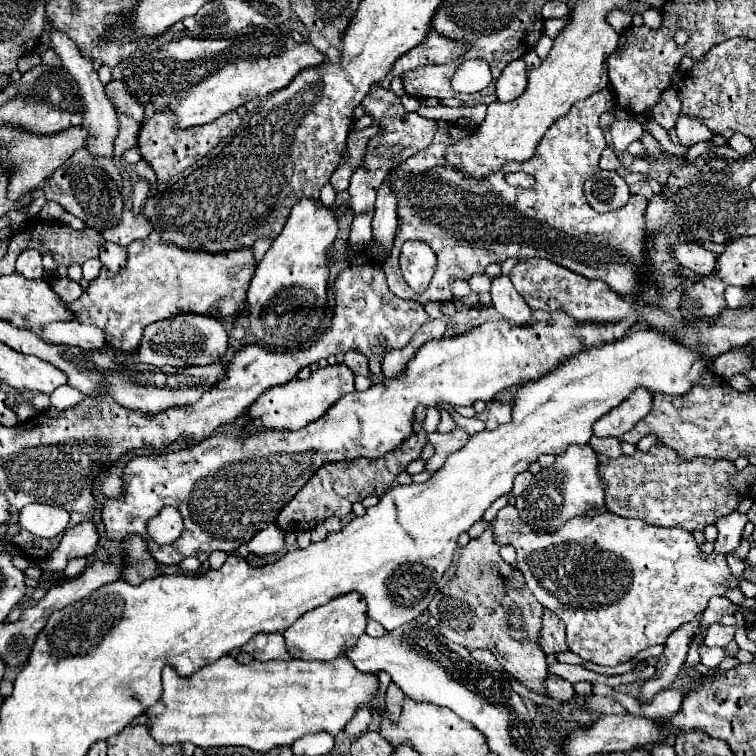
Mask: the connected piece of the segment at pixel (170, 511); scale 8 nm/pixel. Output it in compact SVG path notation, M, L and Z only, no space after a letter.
M162 507L162 511L146 523L146 529L156 543L174 543L182 533L182 515L174 507Z

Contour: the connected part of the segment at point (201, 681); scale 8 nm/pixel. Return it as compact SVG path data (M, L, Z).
M226 655L218 661L202 667L190 677L178 677L172 669L162 671L164 693L160 701L146 711L150 717L148 729L158 743L194 743L198 747L226 747L242 745L258 753L268 753L276 747L292 745L298 737L306 733L330 733L336 737L346 723L354 717L360 707L372 711L378 709L378 677L374 673L358 671L346 655L334 661L252 661L248 665L238 663L234 657Z

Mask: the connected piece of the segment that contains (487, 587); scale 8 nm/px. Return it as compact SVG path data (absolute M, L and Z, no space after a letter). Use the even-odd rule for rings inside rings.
M490 527L478 539L472 539L466 547L462 547L452 579L442 587L442 591L434 595L428 605L428 613L438 621L438 629L446 639L466 647L468 651L492 651L498 663L508 671L508 675L520 681L528 691L548 695L544 683L548 677L546 653L540 647L544 605L534 599L534 595L524 583L522 573L504 563L498 551L500 547L494 545L494 539L490 537ZM498 597L506 597L510 605L522 605L522 613L526 613L528 631L526 645L518 645L518 641L510 641L510 637L506 637L506 629L502 629L502 617L506 617L506 609L498 605Z

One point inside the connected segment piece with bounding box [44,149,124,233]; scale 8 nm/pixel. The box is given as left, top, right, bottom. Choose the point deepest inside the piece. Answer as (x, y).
(81, 186)

